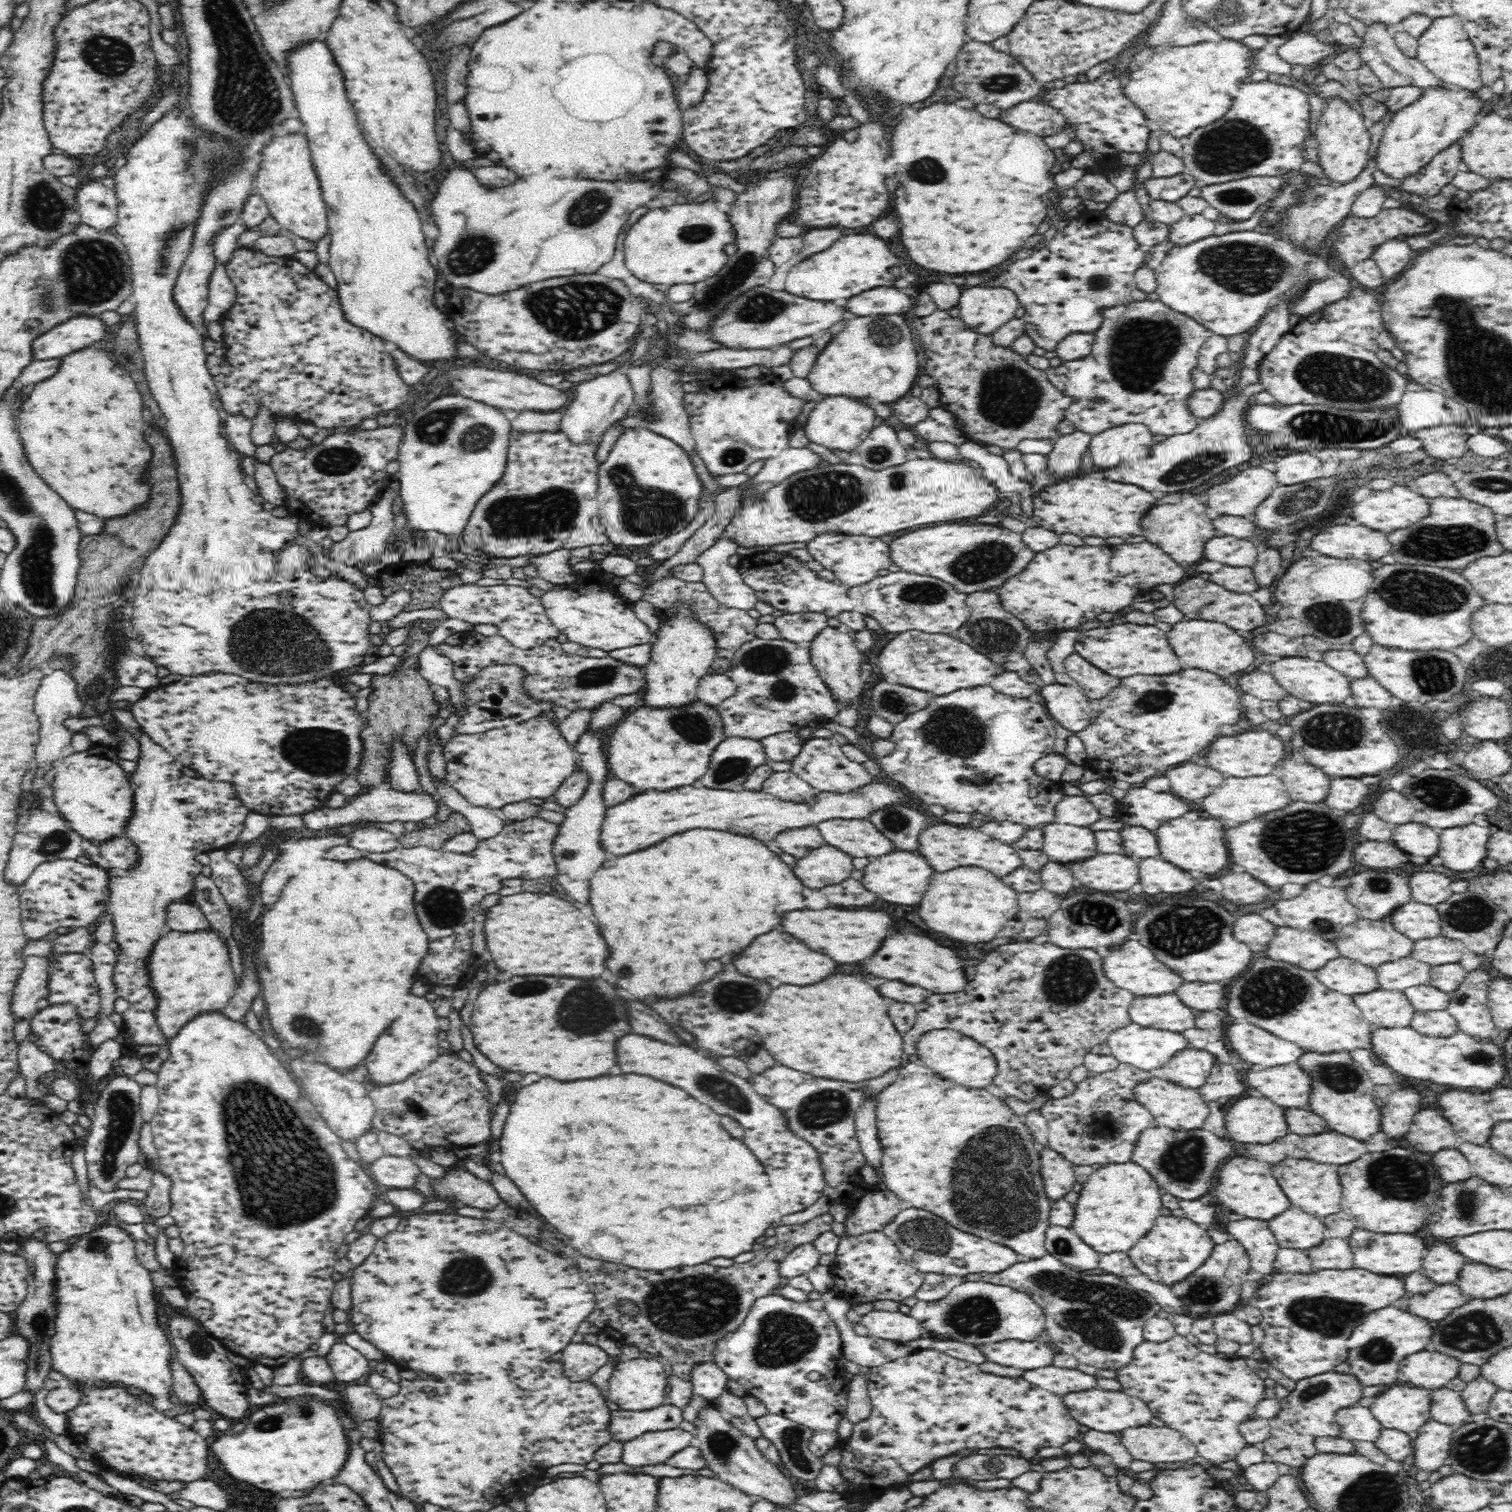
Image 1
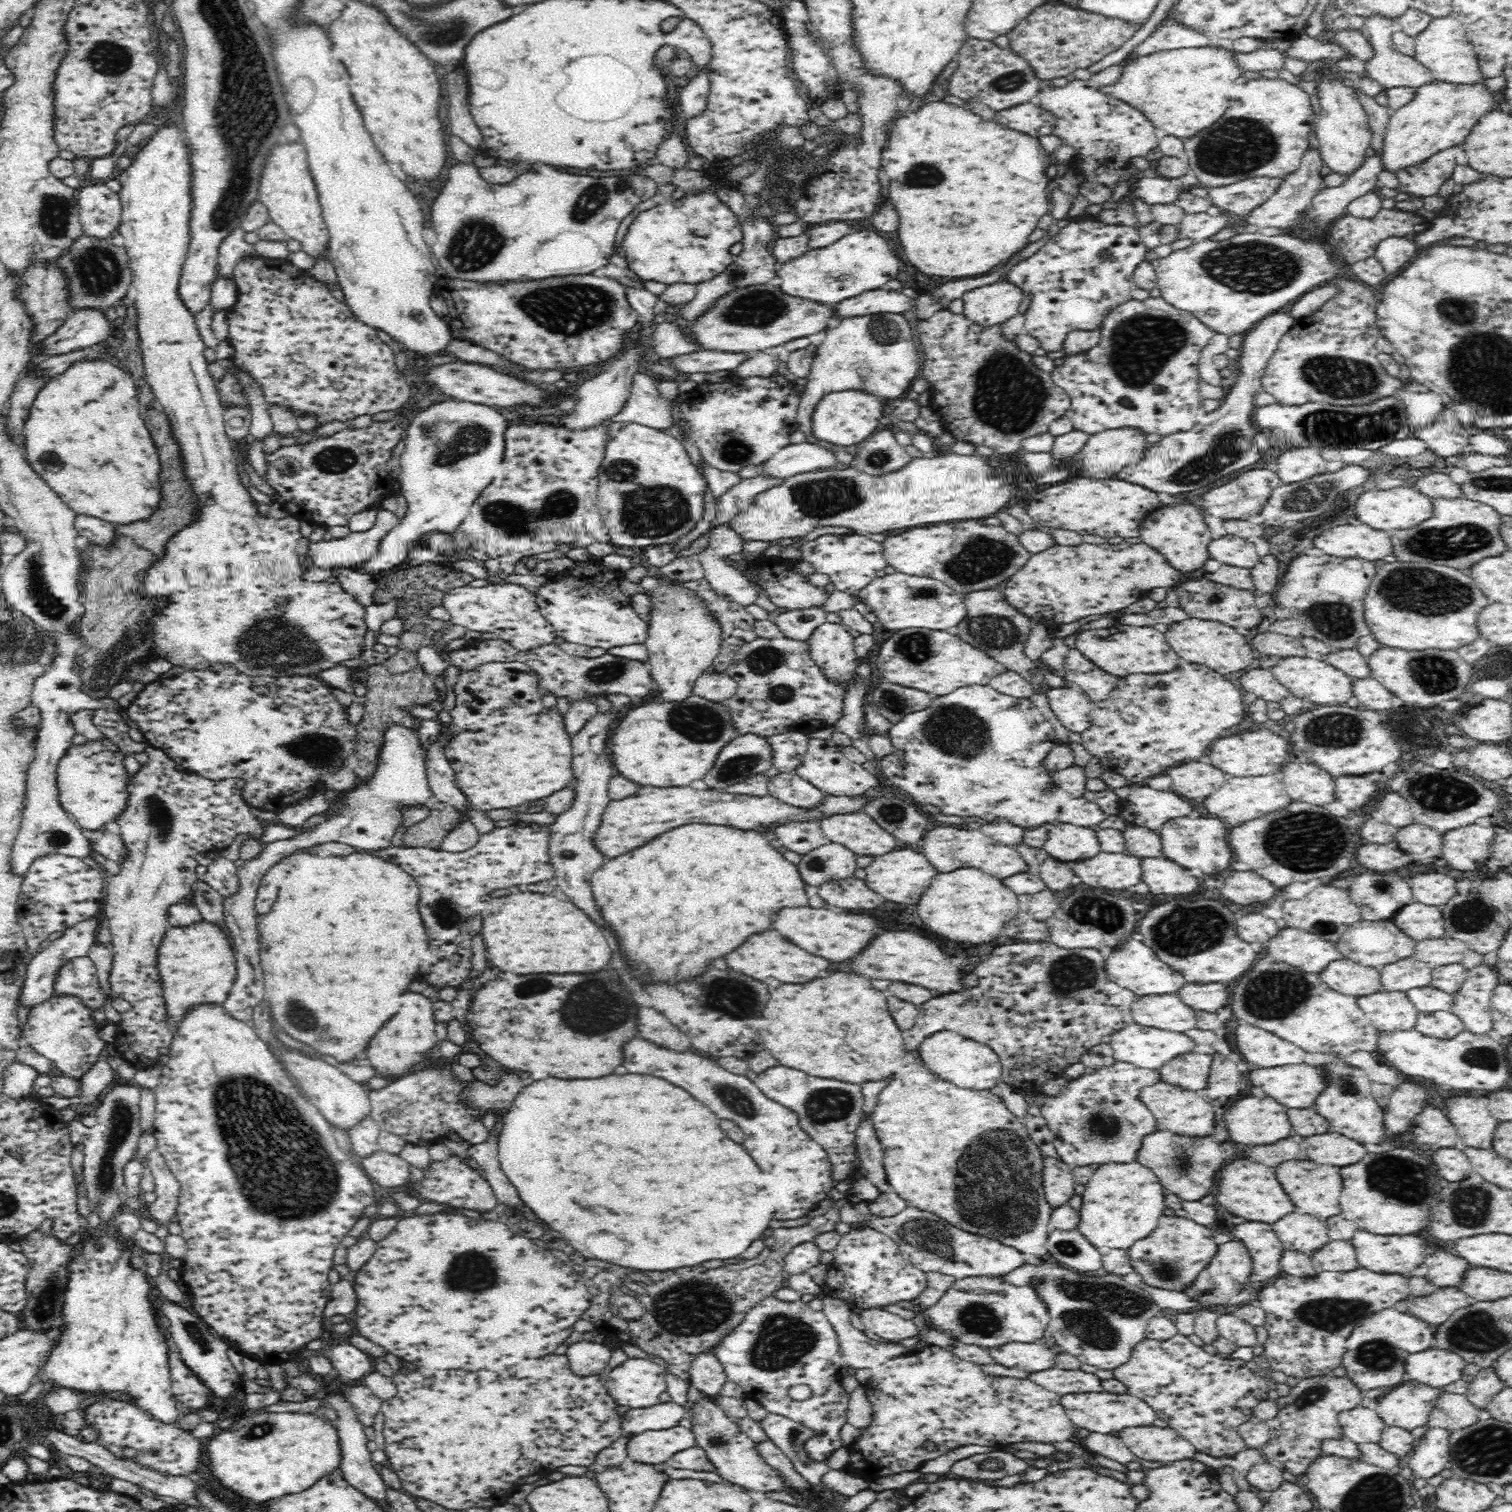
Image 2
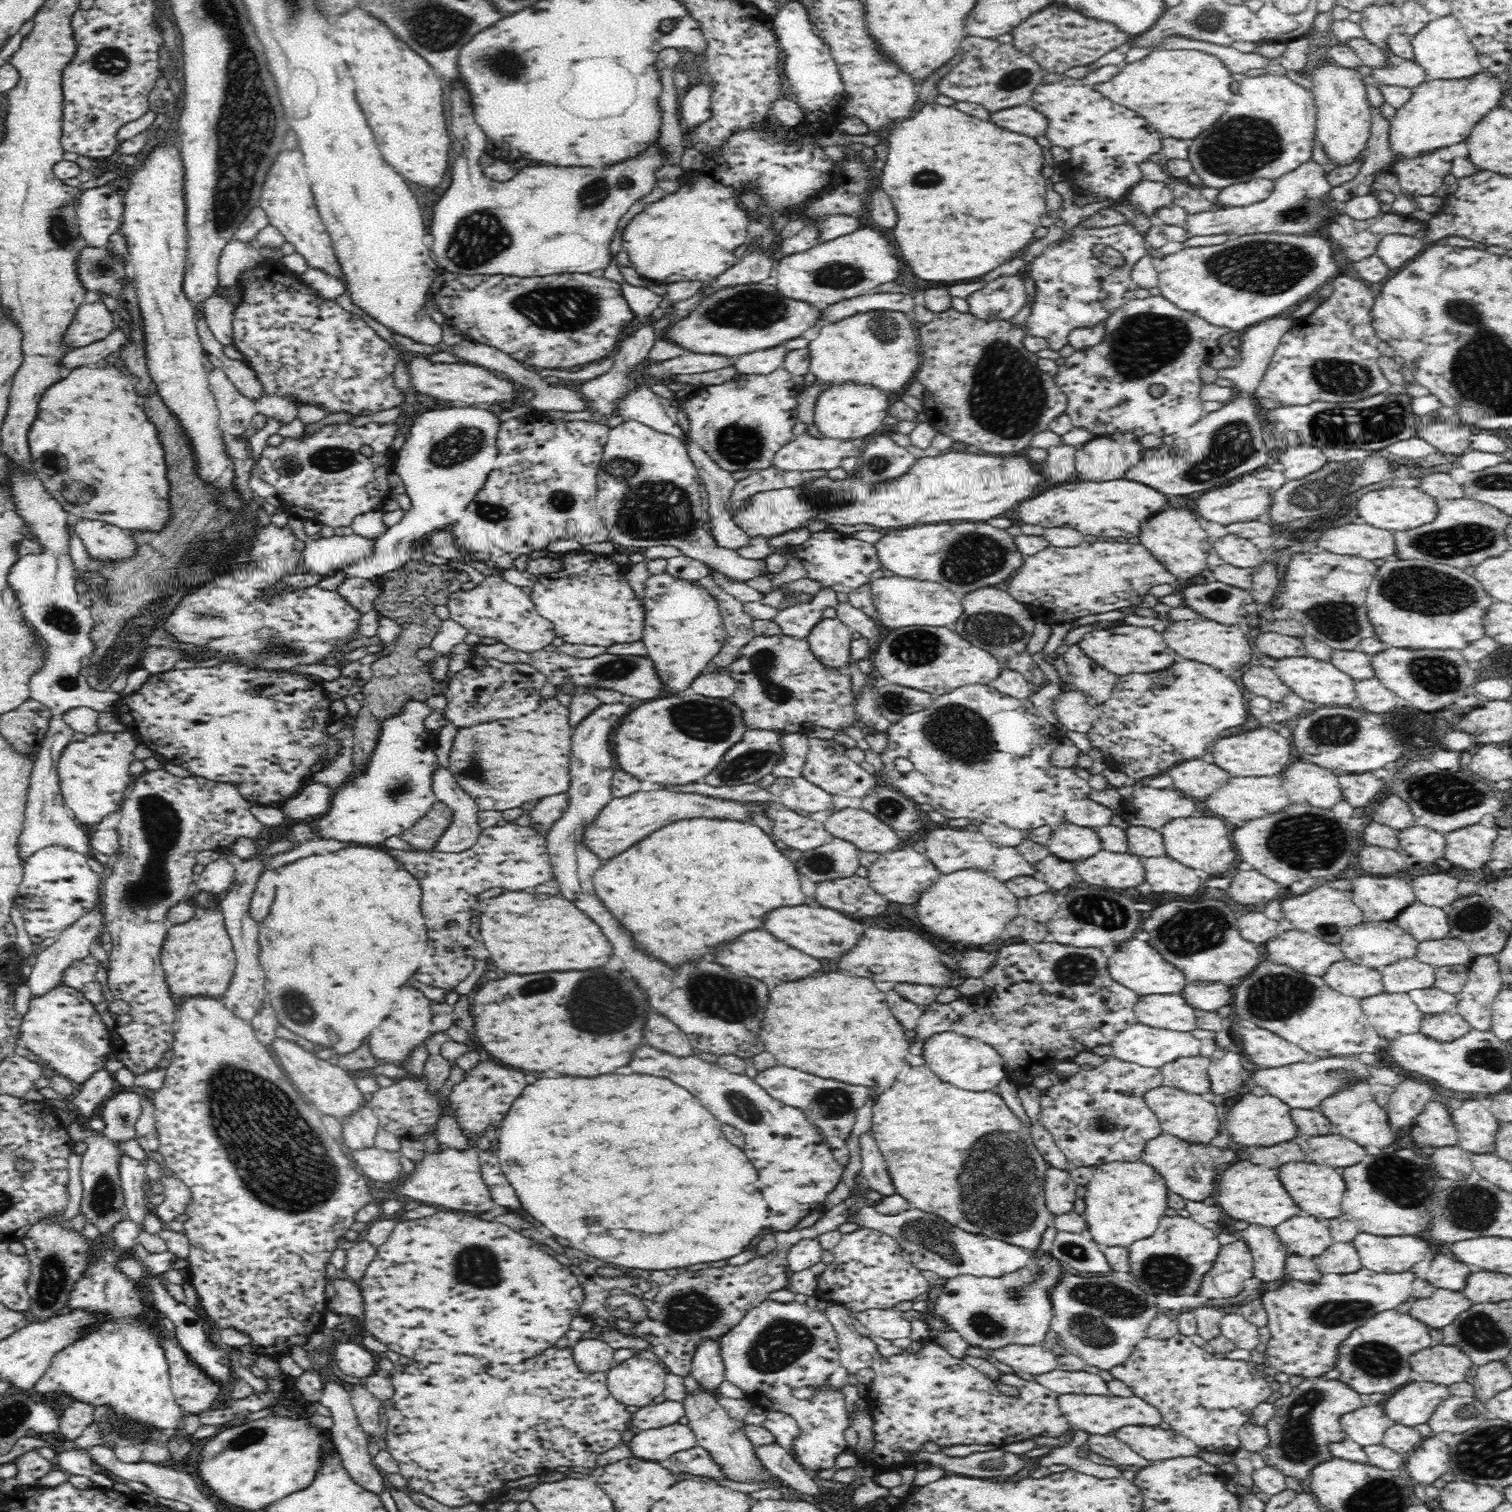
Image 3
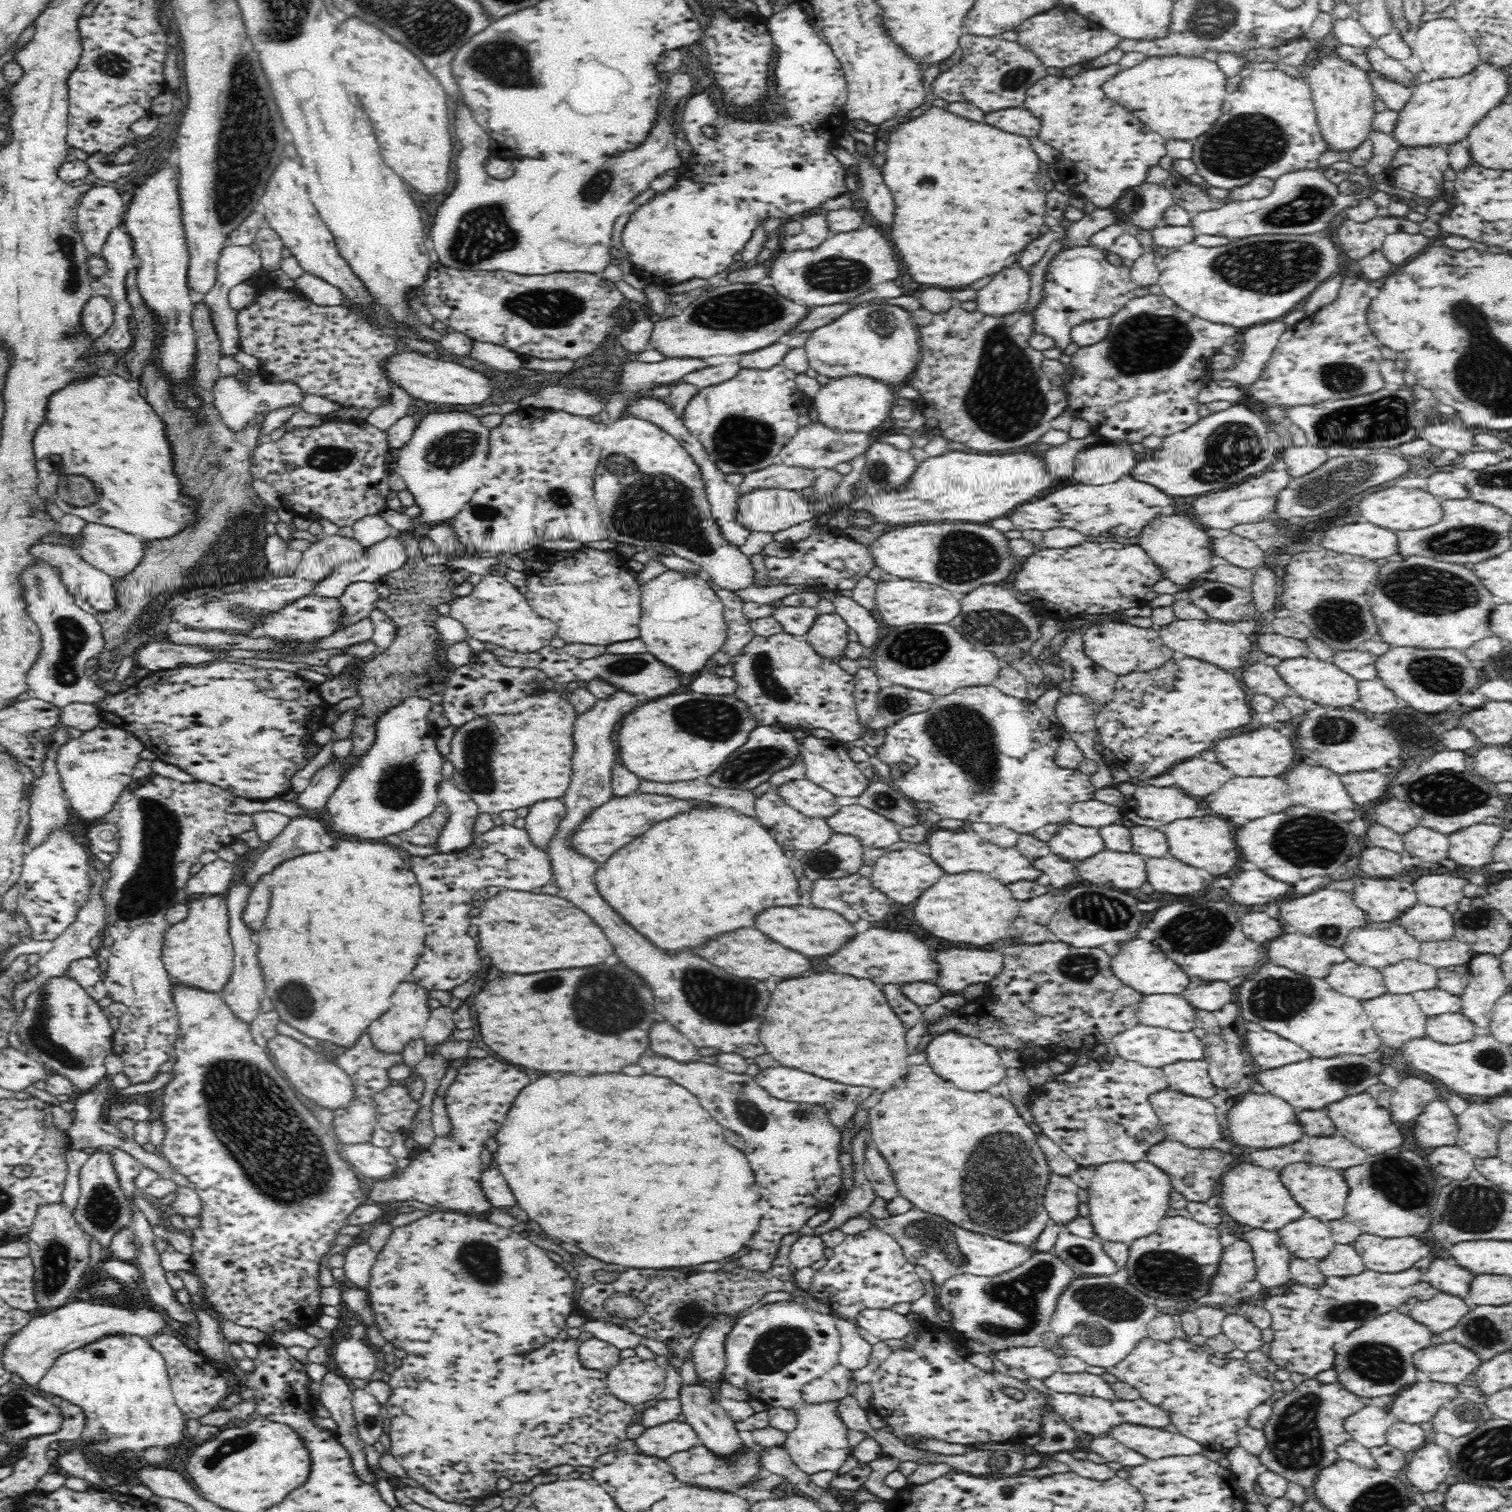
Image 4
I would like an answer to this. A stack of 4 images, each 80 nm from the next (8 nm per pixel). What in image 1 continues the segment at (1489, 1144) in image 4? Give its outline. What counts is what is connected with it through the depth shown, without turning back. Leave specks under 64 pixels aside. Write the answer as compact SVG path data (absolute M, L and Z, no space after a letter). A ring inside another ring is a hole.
M1446 1092L1440 1096L1438 1108L1458 1133L1460 1141L1476 1146L1487 1145L1497 1123L1490 1116L1487 1102L1490 1093Z

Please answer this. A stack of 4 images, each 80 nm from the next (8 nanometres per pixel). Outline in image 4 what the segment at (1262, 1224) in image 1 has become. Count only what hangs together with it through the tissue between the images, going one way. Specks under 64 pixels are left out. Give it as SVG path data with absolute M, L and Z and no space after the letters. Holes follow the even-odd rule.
M1252 1229L1241 1237L1250 1243L1256 1262L1256 1280L1262 1288L1278 1288L1290 1284L1293 1255L1282 1244L1276 1232Z

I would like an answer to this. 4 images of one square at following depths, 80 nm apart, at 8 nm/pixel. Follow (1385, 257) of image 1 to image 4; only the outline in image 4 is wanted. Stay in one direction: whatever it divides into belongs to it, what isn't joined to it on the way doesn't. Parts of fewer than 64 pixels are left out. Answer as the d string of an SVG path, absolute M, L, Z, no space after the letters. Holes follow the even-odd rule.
M1395 232L1386 236L1381 251L1388 257L1388 261L1394 265L1402 265L1414 254L1422 252L1428 246L1428 238L1422 234L1410 234L1407 232Z

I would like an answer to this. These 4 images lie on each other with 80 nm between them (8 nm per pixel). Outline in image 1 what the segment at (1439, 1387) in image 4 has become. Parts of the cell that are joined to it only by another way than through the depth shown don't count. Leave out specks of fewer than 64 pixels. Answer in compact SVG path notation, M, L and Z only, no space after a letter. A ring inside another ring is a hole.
M1394 1385L1375 1396L1370 1411L1383 1428L1394 1428L1404 1432L1418 1431L1431 1420L1431 1390L1414 1385Z

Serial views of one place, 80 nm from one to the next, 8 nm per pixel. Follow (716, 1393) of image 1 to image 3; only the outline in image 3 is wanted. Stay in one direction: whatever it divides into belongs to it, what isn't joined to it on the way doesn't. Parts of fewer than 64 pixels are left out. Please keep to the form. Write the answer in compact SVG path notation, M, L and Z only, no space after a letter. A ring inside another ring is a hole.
M706 1337L697 1344L690 1370L701 1388L716 1393L719 1384L725 1380L719 1340L718 1337Z

